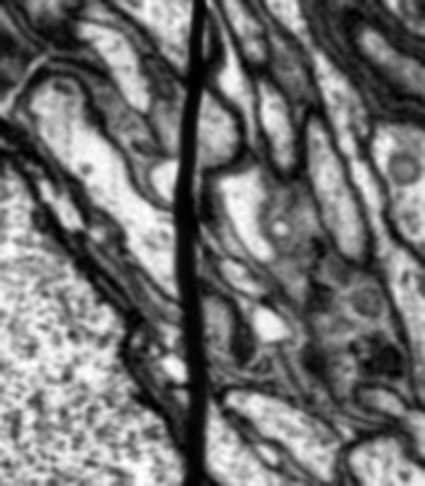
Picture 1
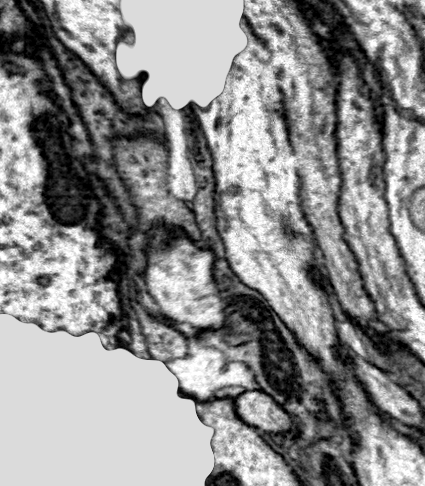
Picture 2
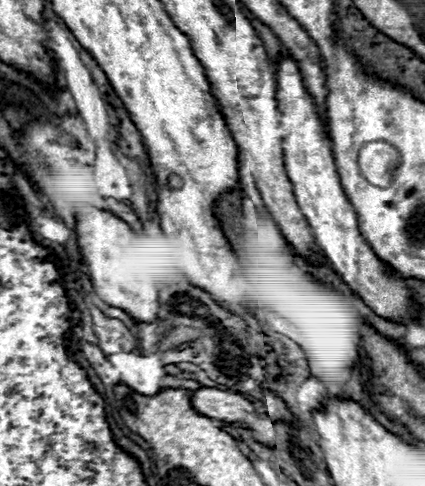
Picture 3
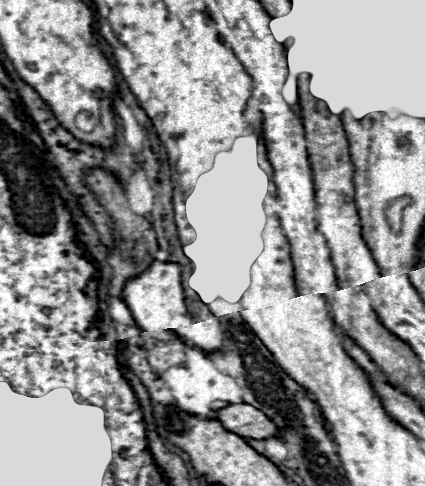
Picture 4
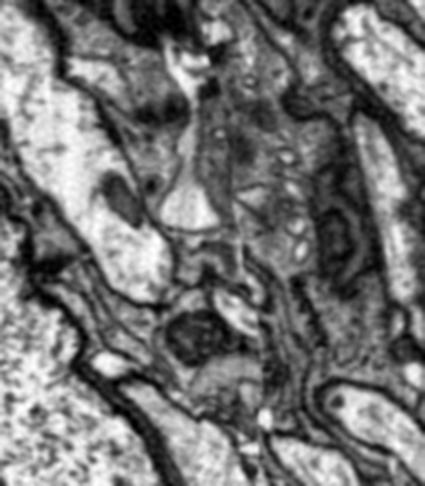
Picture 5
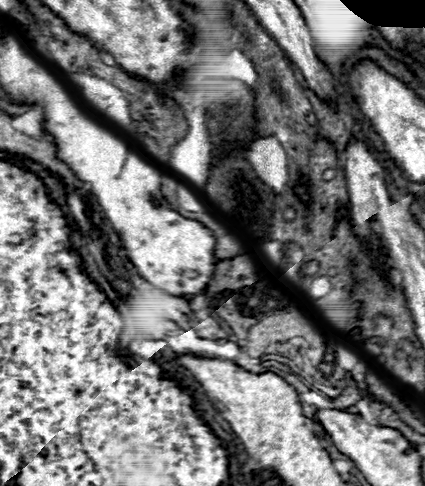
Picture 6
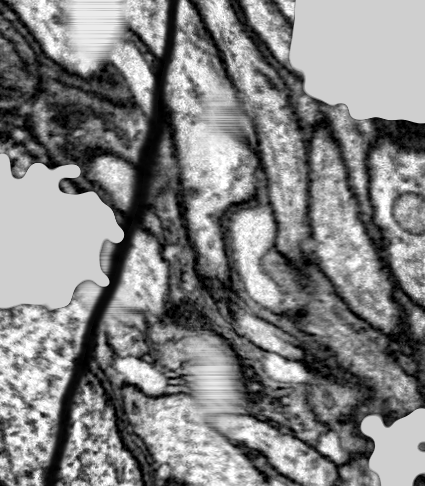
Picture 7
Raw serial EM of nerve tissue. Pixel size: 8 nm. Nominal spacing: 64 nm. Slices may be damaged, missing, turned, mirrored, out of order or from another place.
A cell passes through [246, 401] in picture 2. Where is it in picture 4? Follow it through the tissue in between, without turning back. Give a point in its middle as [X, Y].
[244, 421]

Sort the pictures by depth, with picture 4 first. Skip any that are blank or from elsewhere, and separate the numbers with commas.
4, 2, 3, 7, 1, 6, 5

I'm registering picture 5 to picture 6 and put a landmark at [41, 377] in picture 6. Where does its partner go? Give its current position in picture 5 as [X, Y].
[0, 383]

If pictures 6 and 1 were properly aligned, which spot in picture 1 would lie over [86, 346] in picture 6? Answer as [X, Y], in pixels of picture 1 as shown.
[73, 347]

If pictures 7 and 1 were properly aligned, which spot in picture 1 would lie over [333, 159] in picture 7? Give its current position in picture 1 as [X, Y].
[322, 121]

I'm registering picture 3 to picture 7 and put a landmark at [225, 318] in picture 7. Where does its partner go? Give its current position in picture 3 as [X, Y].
[220, 298]

